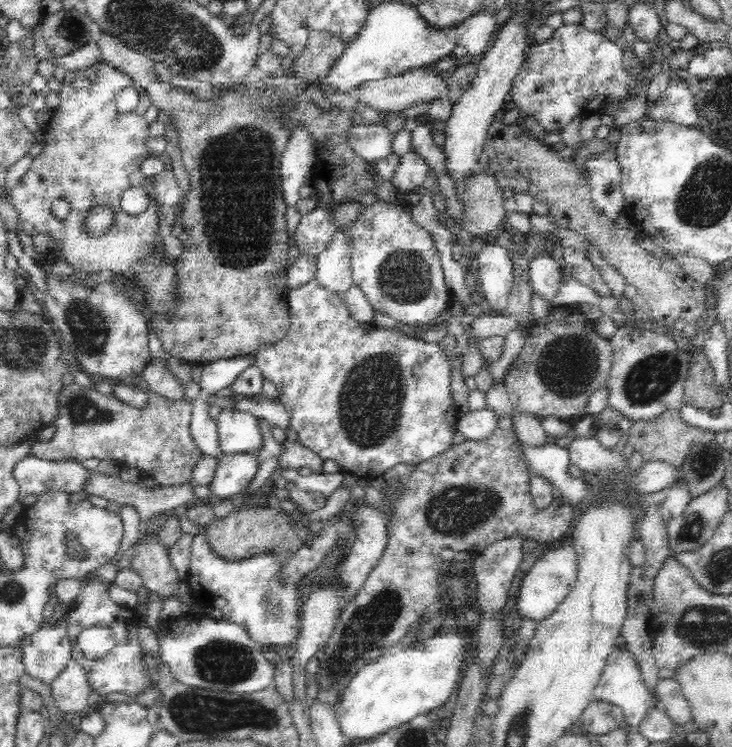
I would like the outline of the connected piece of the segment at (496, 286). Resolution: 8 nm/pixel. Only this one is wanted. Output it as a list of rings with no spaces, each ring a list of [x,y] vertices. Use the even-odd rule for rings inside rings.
[[[480,242],[476,246],[478,258],[478,282],[484,290],[486,302],[496,314],[502,314],[510,302],[510,290],[514,286],[514,262],[512,252],[498,244]]]

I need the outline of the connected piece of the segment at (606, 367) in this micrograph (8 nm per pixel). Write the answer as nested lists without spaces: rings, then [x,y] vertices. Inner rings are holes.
[[[562,306],[552,308],[550,316],[536,320],[526,332],[526,344],[520,356],[514,360],[512,368],[508,370],[504,384],[512,402],[512,412],[528,412],[540,418],[560,418],[568,424],[578,424],[582,418],[588,418],[586,408],[590,398],[608,384],[608,376],[614,362],[614,348],[612,342],[598,336],[594,332],[594,320],[586,318],[576,306]]]

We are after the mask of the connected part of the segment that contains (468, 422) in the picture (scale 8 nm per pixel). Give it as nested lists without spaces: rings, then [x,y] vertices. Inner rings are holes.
[[[482,408],[478,412],[470,412],[458,420],[458,432],[464,434],[466,440],[490,440],[498,430],[496,412]]]

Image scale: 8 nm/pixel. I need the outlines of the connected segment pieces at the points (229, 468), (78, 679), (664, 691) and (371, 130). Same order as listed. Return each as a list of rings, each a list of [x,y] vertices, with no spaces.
[[[256,454],[220,456],[218,470],[216,470],[212,482],[208,484],[212,502],[244,496],[246,488],[256,478],[260,458],[264,458],[264,454],[262,456],[256,456]]]
[[[68,662],[68,666],[60,672],[60,676],[52,682],[52,696],[58,710],[66,714],[86,714],[88,712],[88,696],[92,694],[86,670],[78,662]]]
[[[662,678],[656,684],[656,698],[658,698],[658,706],[666,712],[668,718],[672,718],[676,726],[686,726],[694,722],[690,712],[690,702],[682,694],[676,678]]]
[[[364,124],[352,126],[348,132],[348,144],[368,164],[376,164],[392,152],[394,134],[388,132],[386,124]]]

